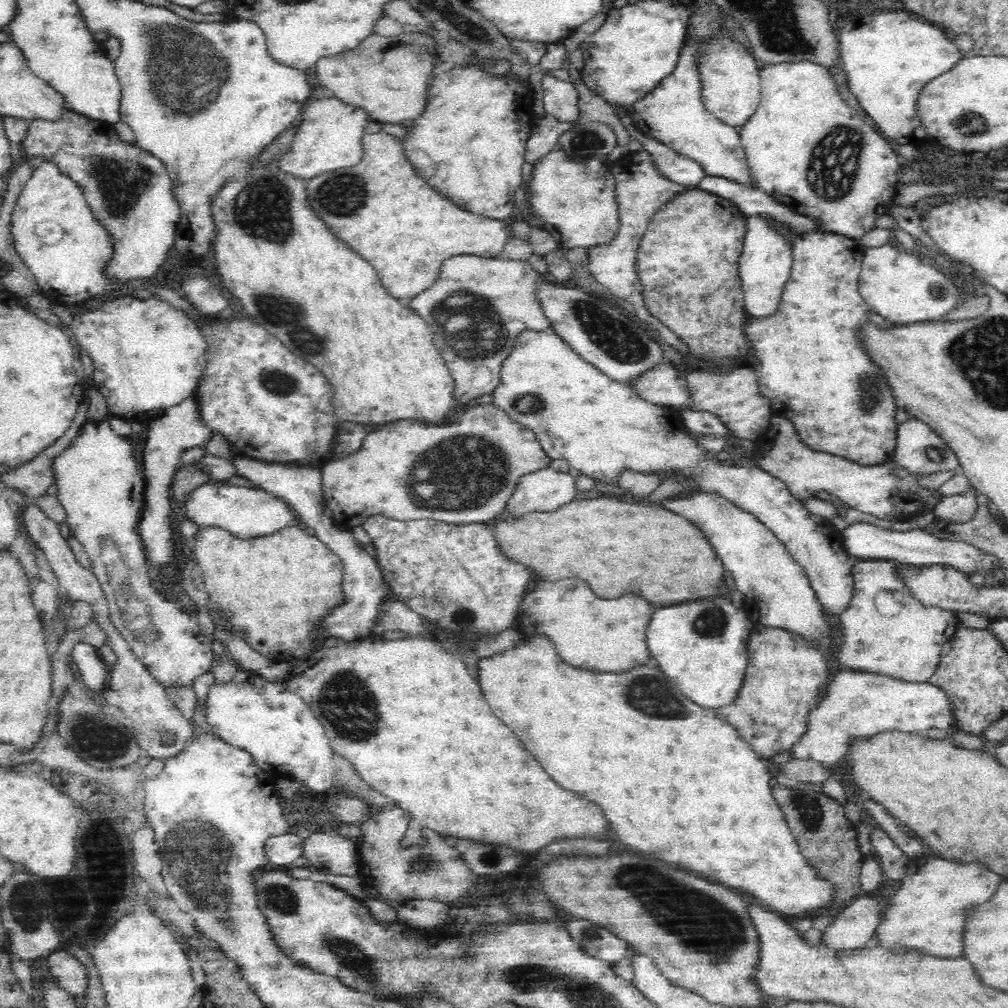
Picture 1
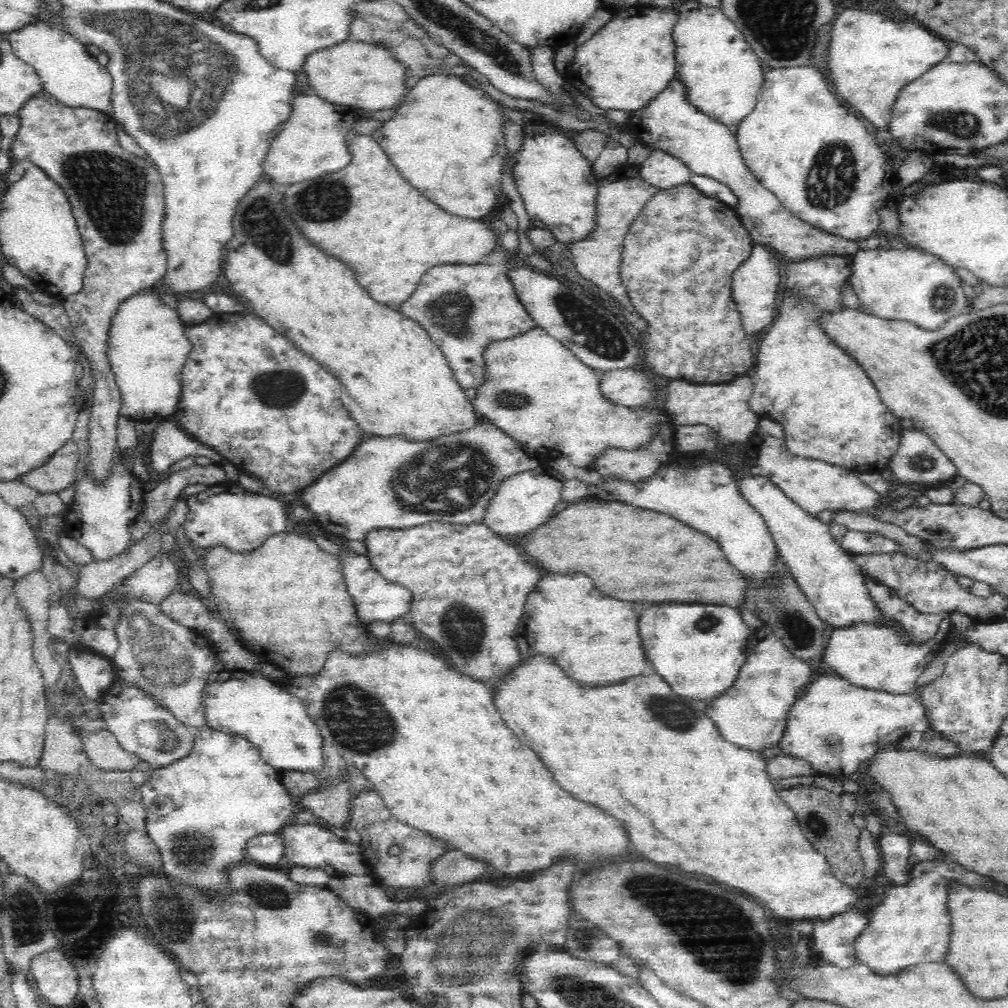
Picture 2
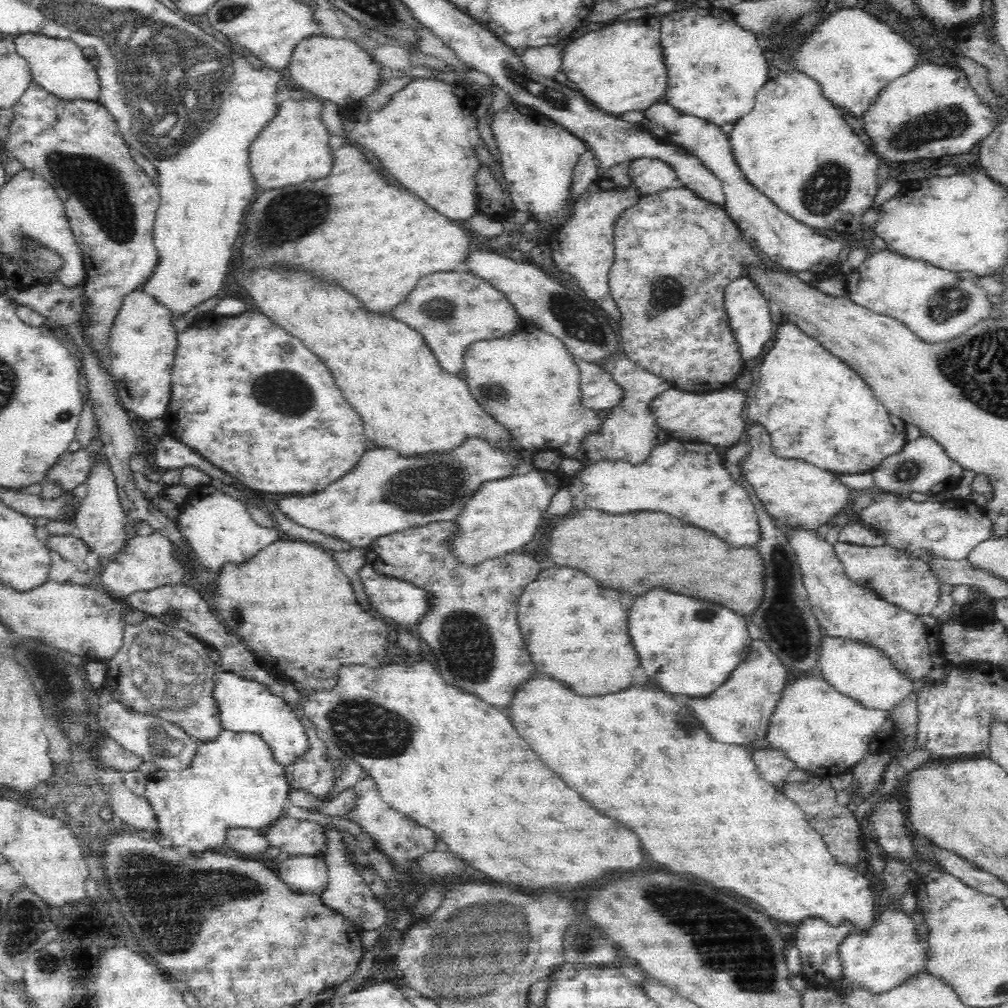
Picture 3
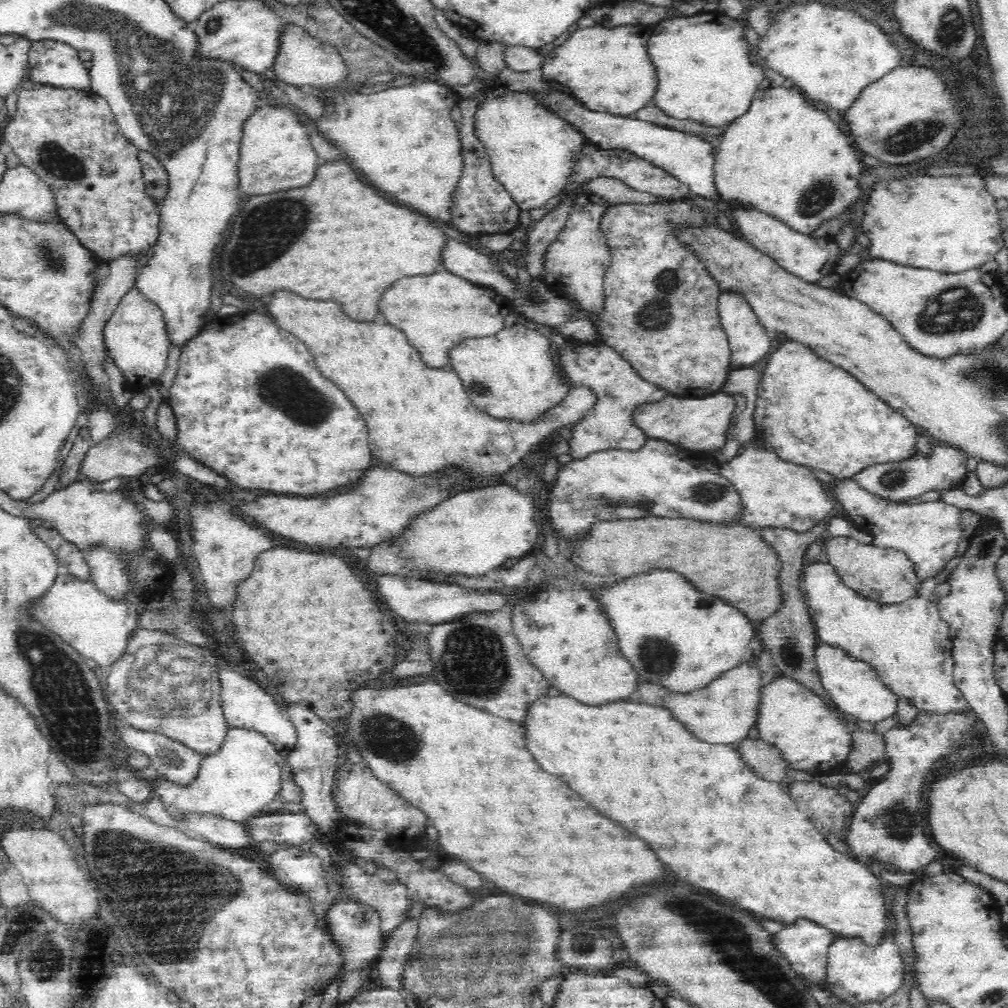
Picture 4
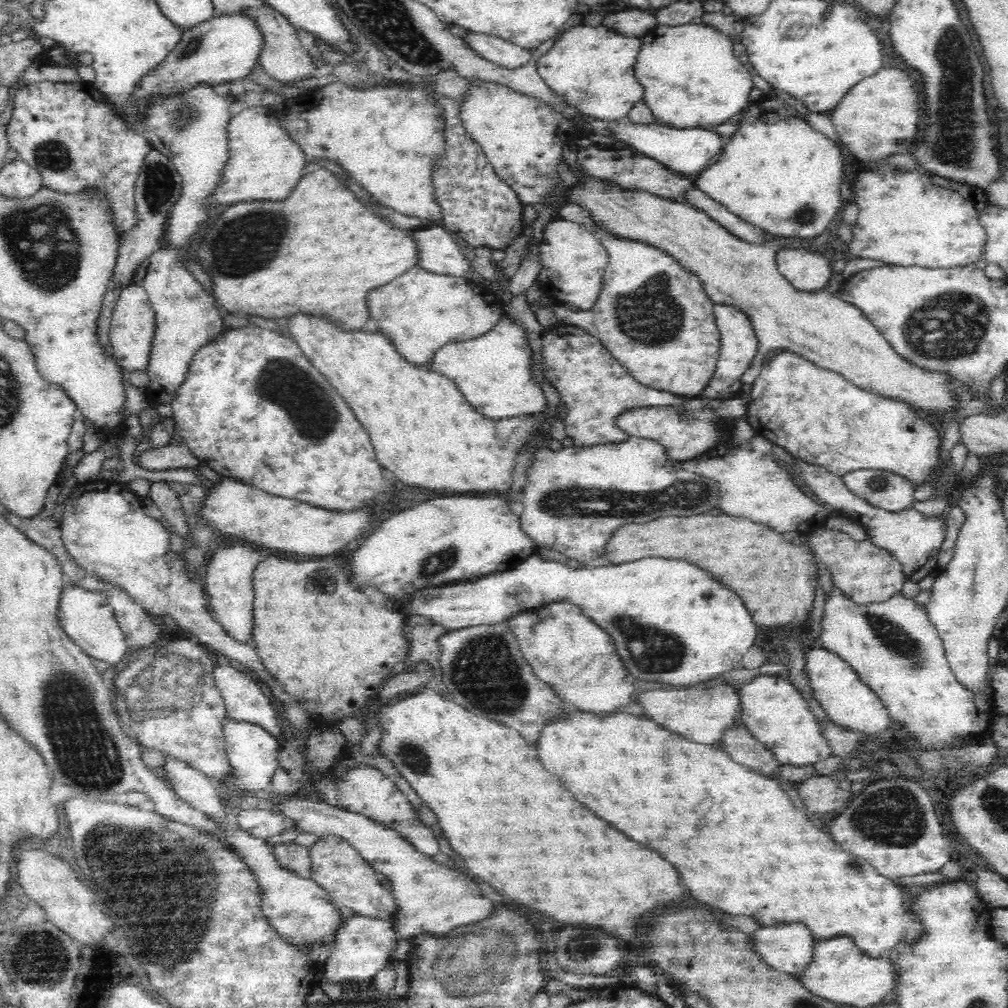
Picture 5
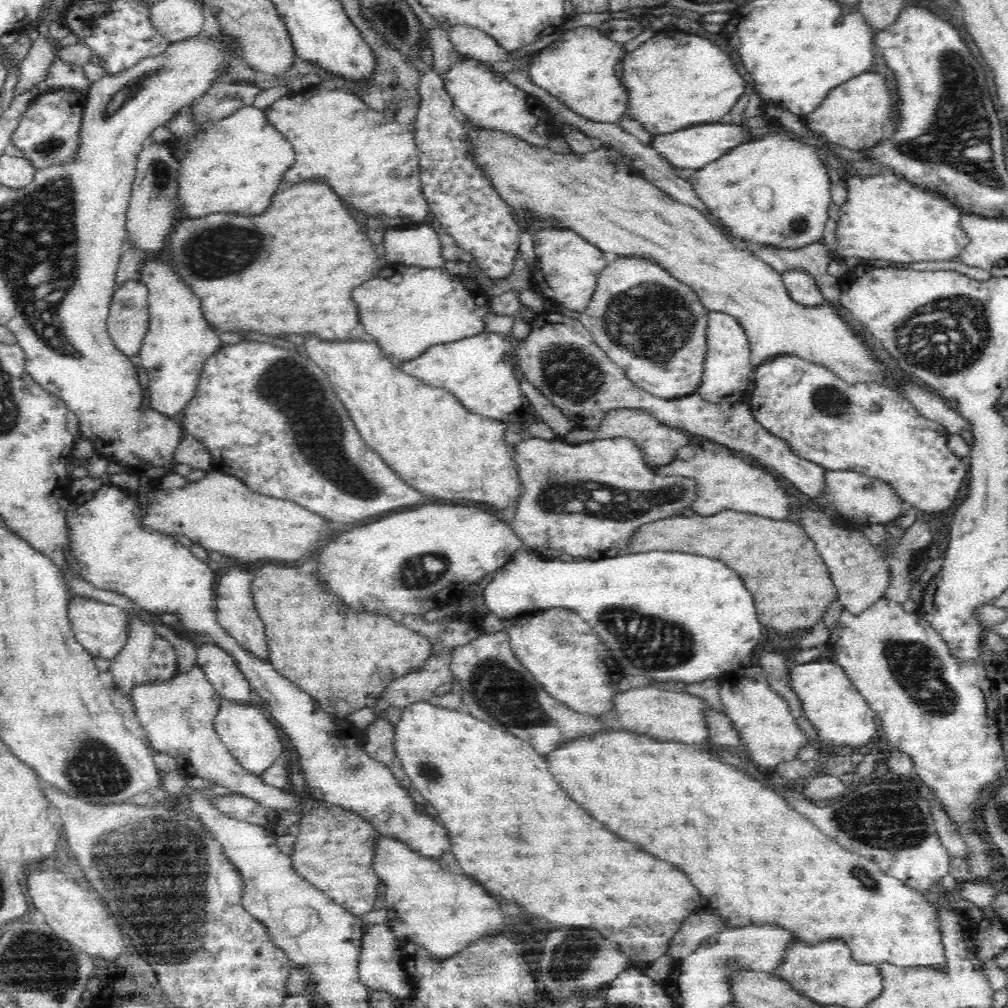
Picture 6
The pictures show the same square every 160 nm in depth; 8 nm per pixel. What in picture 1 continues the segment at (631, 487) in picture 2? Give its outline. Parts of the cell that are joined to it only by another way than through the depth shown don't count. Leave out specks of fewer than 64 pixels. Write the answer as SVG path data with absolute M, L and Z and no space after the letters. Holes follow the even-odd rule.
M700 491L684 498L667 498L661 504L659 506L689 521L693 520L703 529L725 570L732 574L736 589L744 594L742 609L754 624L786 629L814 642L818 647L826 640L836 640L829 615L812 589L803 566L793 559L785 544L754 515L742 511L720 495Z

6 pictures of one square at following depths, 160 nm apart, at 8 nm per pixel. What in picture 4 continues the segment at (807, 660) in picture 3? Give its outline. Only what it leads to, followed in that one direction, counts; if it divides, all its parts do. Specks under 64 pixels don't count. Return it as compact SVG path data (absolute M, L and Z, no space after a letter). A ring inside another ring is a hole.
M836 500L836 508L832 508L828 514L813 529L808 532L799 533L785 528L755 528L750 527L752 531L758 532L758 535L776 551L776 559L780 561L780 570L778 570L778 579L780 585L780 593L782 593L782 604L780 608L768 616L761 622L760 633L758 639L763 647L770 652L773 662L780 668L784 677L790 677L803 684L806 688L813 690L819 694L824 700L829 702L829 706L834 708L835 702L831 695L821 683L818 672L817 662L815 661L815 652L817 647L818 636L816 634L814 620L810 616L809 604L803 590L801 579L802 570L806 564L805 553L808 546L814 540L825 539L828 525L832 519L842 517L846 514L843 508L838 508Z

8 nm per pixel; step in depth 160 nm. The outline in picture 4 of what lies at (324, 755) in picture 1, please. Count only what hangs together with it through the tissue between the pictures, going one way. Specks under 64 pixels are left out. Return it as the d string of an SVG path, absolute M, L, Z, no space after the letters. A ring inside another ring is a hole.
M234 667L217 669L221 684L221 701L223 713L229 728L243 728L263 734L283 757L287 757L298 742L297 730L294 723L285 714L283 708L272 696L250 677L244 676Z

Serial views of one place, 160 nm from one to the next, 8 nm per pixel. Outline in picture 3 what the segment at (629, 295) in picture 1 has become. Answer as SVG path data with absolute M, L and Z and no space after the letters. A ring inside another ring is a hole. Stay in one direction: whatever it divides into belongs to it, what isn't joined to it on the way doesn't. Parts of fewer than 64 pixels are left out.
M605 177L594 180L586 188L586 192L575 200L570 222L557 229L548 240L553 250L552 258L558 268L578 279L582 289L577 288L577 290L596 307L610 315L612 320L620 323L624 317L609 288L609 272L615 261L615 224L620 215L633 207L642 196L644 196L643 192L640 192L633 182L630 182L630 186L613 186Z

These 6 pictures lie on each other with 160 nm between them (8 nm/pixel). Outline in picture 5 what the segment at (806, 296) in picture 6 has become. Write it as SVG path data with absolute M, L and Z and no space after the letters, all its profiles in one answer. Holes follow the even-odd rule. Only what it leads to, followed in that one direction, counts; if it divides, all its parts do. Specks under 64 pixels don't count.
M782 247L777 254L779 271L798 290L812 292L822 290L833 276L831 262L822 253L810 248Z

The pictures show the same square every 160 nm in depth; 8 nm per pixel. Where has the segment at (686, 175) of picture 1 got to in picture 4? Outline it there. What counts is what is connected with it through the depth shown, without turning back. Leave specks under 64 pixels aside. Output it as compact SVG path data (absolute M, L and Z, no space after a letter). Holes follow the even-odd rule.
M596 149L592 154L580 155L578 162L573 170L573 175L568 180L562 193L552 200L548 200L544 208L533 208L529 210L530 221L534 223L539 221L546 213L554 208L558 200L563 197L565 193L572 193L575 188L582 184L586 184L592 178L598 176L611 176L612 178L618 178L622 180L626 186L630 186L632 190L639 190L640 192L648 192L655 194L656 196L662 197L663 199L678 198L678 196L687 197L690 196L689 186L674 178L669 172L658 168L655 164L636 156L633 152L628 151L611 151L610 149Z

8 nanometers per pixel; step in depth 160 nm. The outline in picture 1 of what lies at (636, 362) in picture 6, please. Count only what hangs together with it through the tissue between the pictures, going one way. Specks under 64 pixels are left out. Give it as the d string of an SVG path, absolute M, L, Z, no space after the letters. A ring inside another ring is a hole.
M692 189L673 198L665 207L652 217L649 227L642 237L640 248L638 249L637 271L639 280L643 286L643 300L646 307L650 310L650 315L660 318L674 334L678 334L684 343L689 346L693 356L704 362L714 362L716 366L724 366L726 360L738 360L743 358L750 350L750 344L745 336L745 327L747 324L748 313L745 310L744 293L742 290L742 281L739 275L739 258L743 253L746 234L747 216L731 201L723 199L721 196L706 192L702 189Z

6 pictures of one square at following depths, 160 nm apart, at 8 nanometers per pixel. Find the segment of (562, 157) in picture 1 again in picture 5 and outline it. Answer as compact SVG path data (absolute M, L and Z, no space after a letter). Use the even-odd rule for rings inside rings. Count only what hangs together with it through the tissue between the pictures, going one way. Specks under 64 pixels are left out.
M473 80L462 100L461 119L464 128L482 147L498 177L516 191L523 205L533 206L548 200L562 184L558 166L563 161L564 145L591 135L577 118L566 116L558 112L554 105L503 84Z

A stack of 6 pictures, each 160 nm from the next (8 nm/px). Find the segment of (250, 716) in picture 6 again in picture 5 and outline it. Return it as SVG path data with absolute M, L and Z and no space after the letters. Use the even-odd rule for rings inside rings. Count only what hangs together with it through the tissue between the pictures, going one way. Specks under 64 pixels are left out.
M228 718L225 720L223 731L230 772L222 778L222 782L232 791L248 790L248 793L264 789L270 791L274 773L279 767L280 742L258 725Z

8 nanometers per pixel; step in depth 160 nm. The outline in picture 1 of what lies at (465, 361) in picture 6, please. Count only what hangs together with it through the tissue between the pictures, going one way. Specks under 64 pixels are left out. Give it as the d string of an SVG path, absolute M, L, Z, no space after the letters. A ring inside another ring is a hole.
M552 327L540 332L526 330L518 336L518 344L502 365L502 380L493 395L493 403L498 408L505 410L514 422L528 426L536 433L542 449L551 459L564 458L570 467L598 482L617 485L619 476L626 471L662 476L680 474L696 488L694 493L714 493L734 503L742 511L754 515L785 544L793 559L803 566L828 615L839 615L848 608L854 590L852 568L856 558L845 551L840 531L834 529L827 519L808 512L782 480L768 474L760 466L748 468L720 462L714 457L714 452L704 449L686 430L677 408L652 404L626 383L611 380L568 346Z

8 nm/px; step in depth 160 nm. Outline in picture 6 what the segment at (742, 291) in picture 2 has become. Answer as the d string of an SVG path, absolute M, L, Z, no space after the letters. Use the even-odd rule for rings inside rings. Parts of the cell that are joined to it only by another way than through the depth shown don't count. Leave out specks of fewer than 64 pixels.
M709 312L710 318L708 318L708 352L706 355L706 362L704 363L704 376L702 382L698 387L697 392L699 395L708 402L721 403L724 400L735 402L742 399L745 396L747 386L751 383L748 378L748 374L751 372L751 345L748 341L748 335L746 331L738 322L738 319L734 319L734 316L728 315L724 312Z

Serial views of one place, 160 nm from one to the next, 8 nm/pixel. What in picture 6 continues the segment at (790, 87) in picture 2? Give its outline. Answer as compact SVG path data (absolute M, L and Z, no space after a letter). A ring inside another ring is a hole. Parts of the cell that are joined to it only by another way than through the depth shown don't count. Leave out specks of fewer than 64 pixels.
M776 120L762 138L738 144L720 158L695 170L689 183L706 203L709 213L717 218L734 238L742 242L771 244L778 248L800 248L822 239L832 204L832 182L828 167L818 155L819 148L790 134L790 130Z

